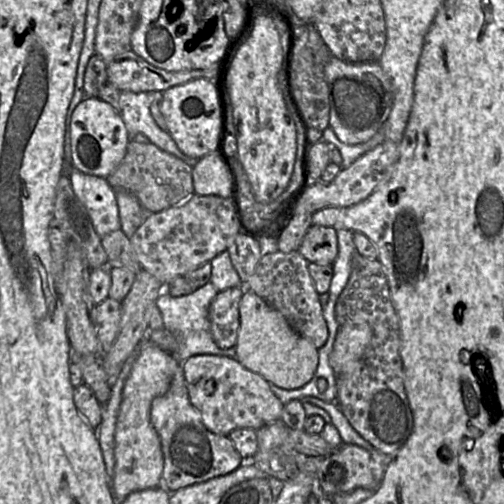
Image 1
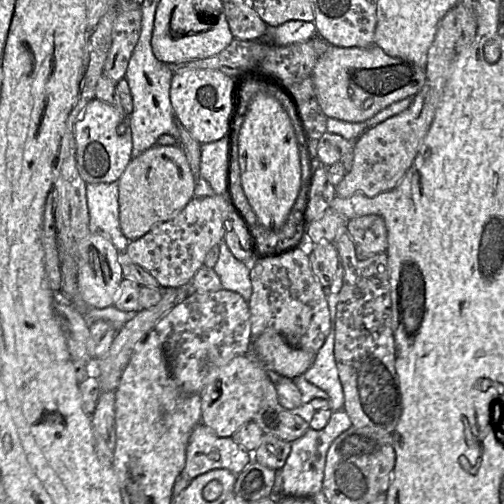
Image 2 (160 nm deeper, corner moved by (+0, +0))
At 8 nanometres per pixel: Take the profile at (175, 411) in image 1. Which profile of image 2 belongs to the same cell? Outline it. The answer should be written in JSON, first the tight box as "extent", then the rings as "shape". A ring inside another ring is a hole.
{"extent":[180,423,253,480],"shape":[[[203,423],[192,431],[186,449],[186,463],[180,476],[192,480],[215,469],[227,469],[238,475],[253,461],[253,455],[237,445],[231,437],[219,437]]]}

